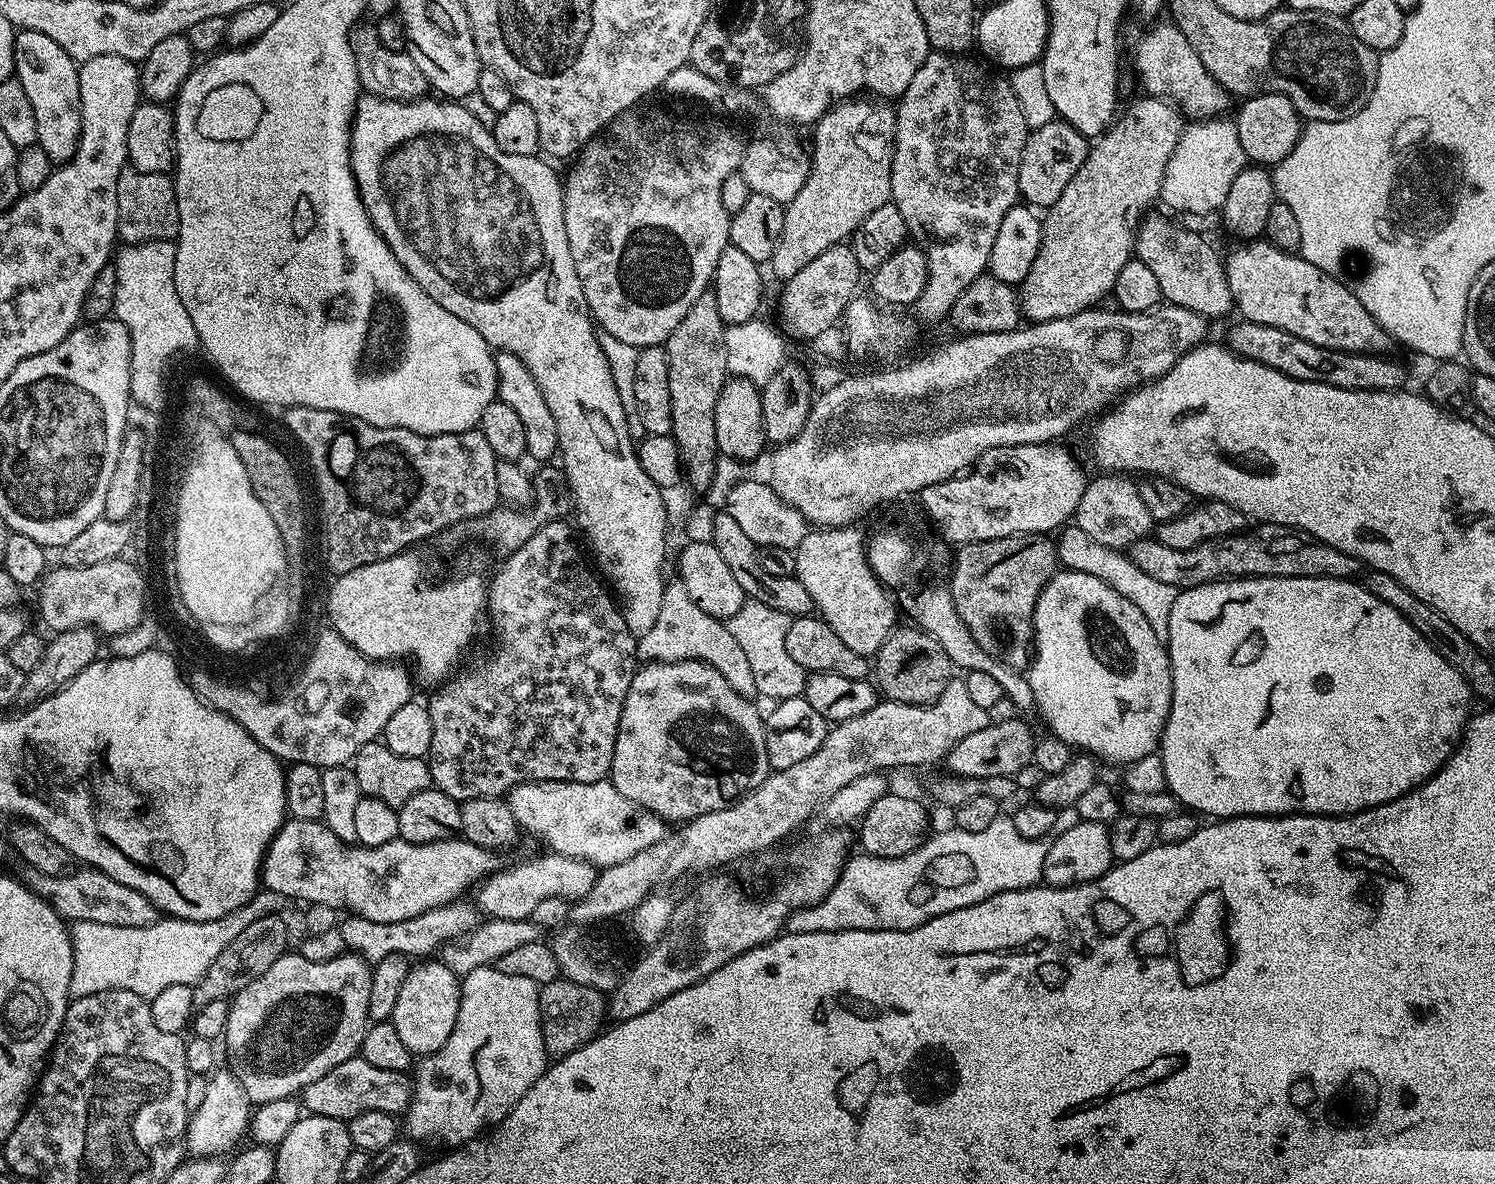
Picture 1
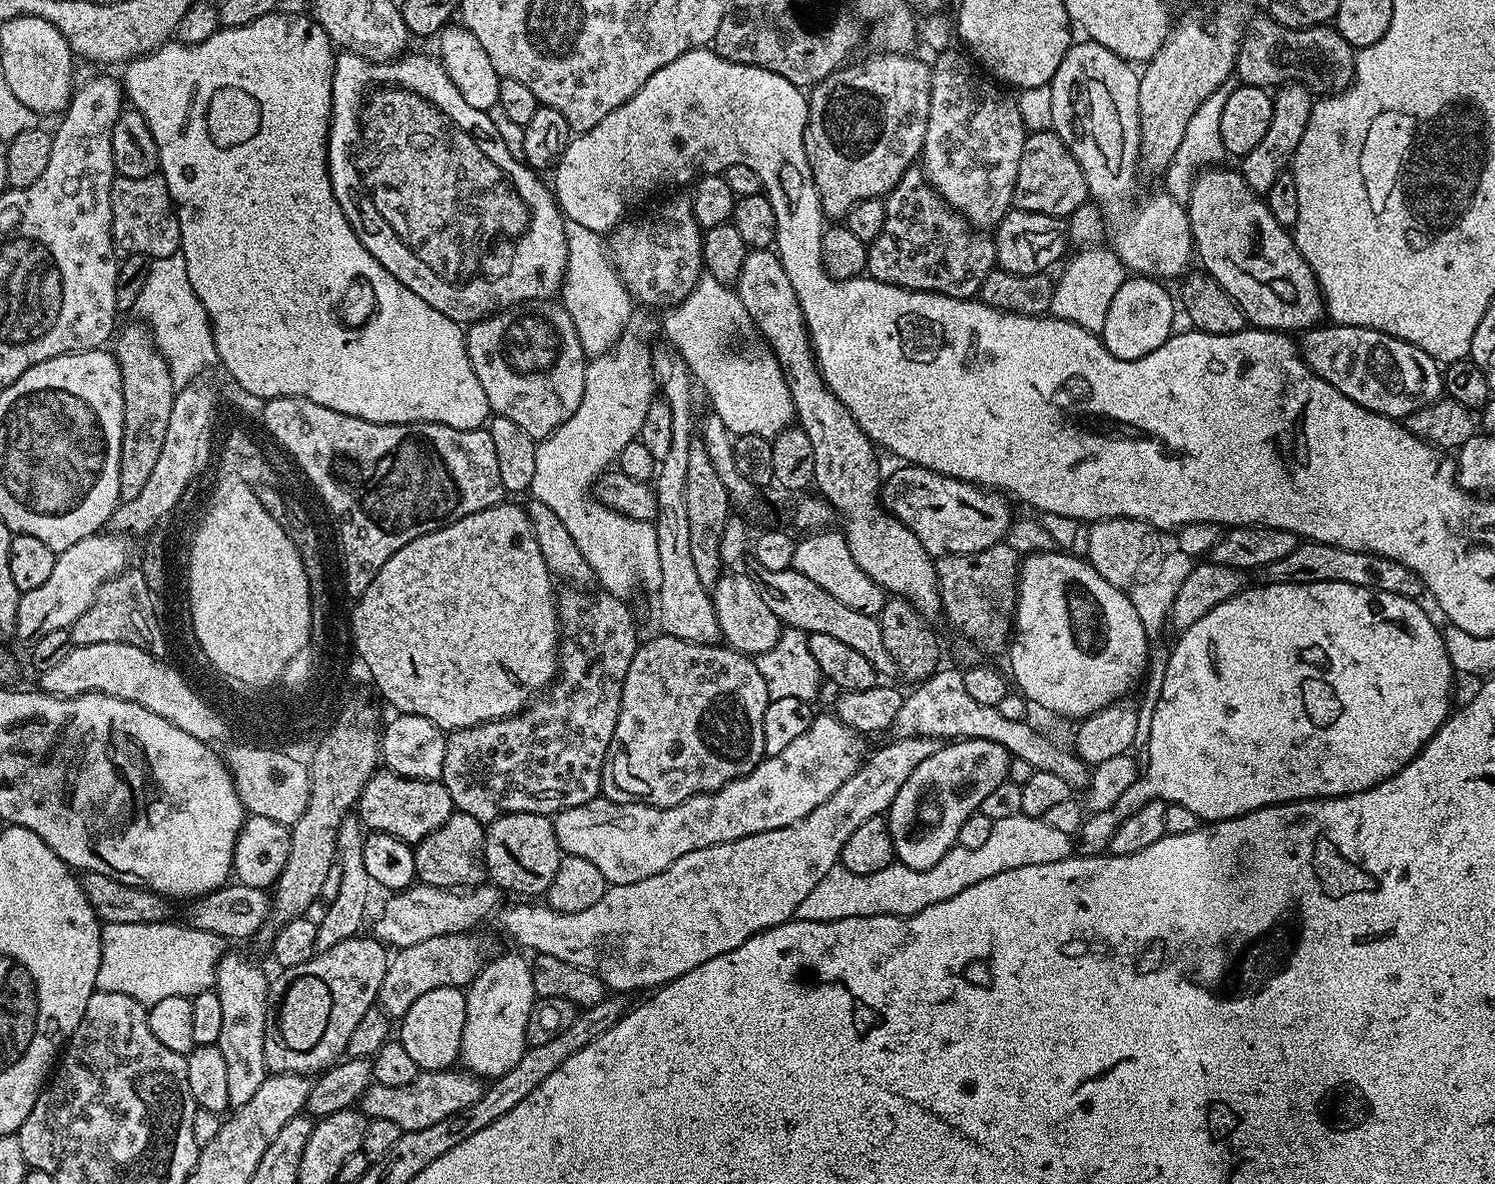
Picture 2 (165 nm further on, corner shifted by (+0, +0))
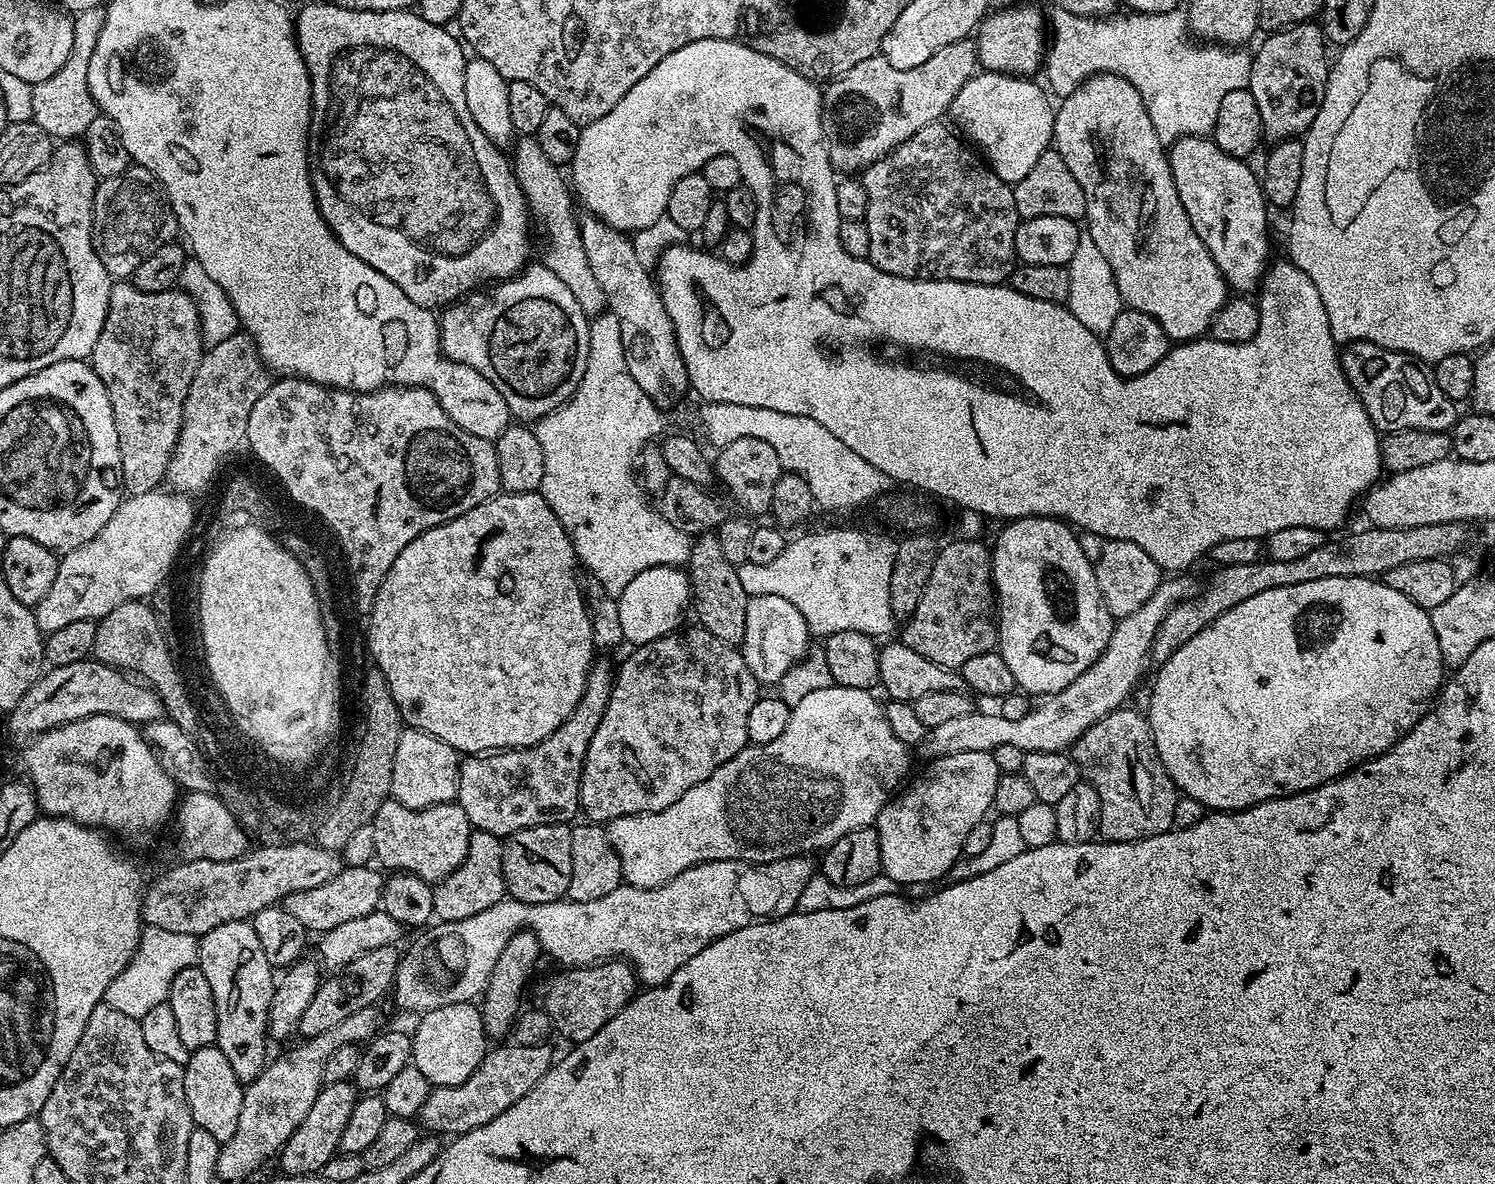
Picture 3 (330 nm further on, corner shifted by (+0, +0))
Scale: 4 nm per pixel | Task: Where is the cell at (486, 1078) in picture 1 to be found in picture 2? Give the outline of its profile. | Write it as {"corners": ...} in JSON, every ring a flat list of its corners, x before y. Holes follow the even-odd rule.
{"corners":[[512,952,497,960,489,959,466,989,466,1030,462,1030,459,1063,481,1078,506,1074,528,1047,526,1022,537,999,532,966,527,959,524,961]]}

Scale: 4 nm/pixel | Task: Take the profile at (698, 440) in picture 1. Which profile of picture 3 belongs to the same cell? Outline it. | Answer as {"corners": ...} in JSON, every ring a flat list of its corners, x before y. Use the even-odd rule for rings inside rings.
{"corners":[[701,534,692,541,692,553,686,565,688,580,692,585,692,604,699,627,705,628,714,638,739,646,746,634,746,606,748,594,738,580,737,565,726,560,716,534]]}

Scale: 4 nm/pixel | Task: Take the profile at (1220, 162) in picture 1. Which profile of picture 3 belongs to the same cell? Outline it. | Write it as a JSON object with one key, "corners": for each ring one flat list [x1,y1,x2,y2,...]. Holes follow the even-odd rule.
{"corners":[[1055,9,1053,13,1052,22,1050,18,1048,24,1048,47,1044,56,1044,73,1049,91,1052,90,1058,98,1069,96,1078,85,1097,72,1109,72,1126,78,1126,82,1138,90,1146,106,1146,114,1150,114,1150,122,1154,122,1154,130,1166,146,1171,146,1179,136,1208,136,1218,118,1218,106,1222,106,1222,98,1226,98,1230,90,1247,88,1250,82,1252,56,1244,53,1245,49,1240,46,1225,46,1215,42,1201,46,1190,38,1188,18,1183,11,1149,16,1113,14,1103,18,1079,16,1064,9]]}

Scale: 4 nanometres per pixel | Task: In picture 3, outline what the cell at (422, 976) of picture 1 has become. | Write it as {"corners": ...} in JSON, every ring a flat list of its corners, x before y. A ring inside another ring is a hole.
{"corners":[[454,1002,454,1006,438,1006,438,1010,430,1010,419,1017,416,1024,416,1032,411,1033,412,1037,412,1059,411,1063,422,1070,422,1075,433,1084,442,1086,458,1086,478,1070,482,1058,490,1050,490,1037,484,1031,484,1015,479,1007,472,1002]]}

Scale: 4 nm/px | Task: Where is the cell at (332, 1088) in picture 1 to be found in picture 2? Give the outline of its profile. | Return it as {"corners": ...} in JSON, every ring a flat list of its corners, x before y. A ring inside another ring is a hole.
{"corners":[[467,1070,456,1071,421,1071,410,1086,382,1086,373,1082,358,1101,359,1111,374,1120,386,1118,386,1122,394,1122,401,1132,426,1130,426,1126,434,1126,434,1122,442,1122,442,1118,450,1118,450,1114,458,1114,458,1110,474,1106,474,1102,478,1102,483,1095,486,1088,481,1077]]}

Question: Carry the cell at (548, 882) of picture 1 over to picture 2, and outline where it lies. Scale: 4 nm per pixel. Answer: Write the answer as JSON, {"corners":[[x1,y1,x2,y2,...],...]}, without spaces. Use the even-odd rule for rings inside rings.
{"corners":[[416,882,389,896,392,897,385,902,384,909,376,920,374,936,381,944,399,950,406,946,415,946,417,942,426,942,429,938,472,930,475,924,501,907,502,892,488,882,467,890,435,888]]}

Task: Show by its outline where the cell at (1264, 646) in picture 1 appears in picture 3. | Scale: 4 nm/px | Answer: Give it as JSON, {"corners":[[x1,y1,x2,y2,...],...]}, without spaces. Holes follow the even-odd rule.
{"corners":[[1371,576,1317,578,1314,582,1298,582,1298,586,1262,590,1262,594,1254,594,1254,598,1246,598,1246,602,1238,602,1238,606,1223,612,1210,626,1194,634,1194,638,1183,644,1169,660,1163,661,1159,668,1160,673,1152,684,1152,697,1148,696,1146,700,1146,719,1152,727,1162,766,1183,795,1202,802,1205,809,1218,812,1239,812,1241,808,1253,808,1256,804,1275,800,1277,796,1308,792,1340,776,1347,776,1359,764,1393,748,1427,714,1446,680,1446,665,1442,650,1438,650,1438,638,1434,638,1429,609,1410,602,1410,598,1398,594,1398,590,1390,590,1383,579]]}

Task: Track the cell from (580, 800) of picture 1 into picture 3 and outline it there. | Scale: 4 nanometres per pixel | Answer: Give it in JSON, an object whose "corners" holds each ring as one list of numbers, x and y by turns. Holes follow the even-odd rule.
{"corners":[[835,686,817,690,803,698,802,702,791,707,790,722,786,722,786,730,782,730,782,734,778,734,778,738,774,738,774,742,749,743,748,747,743,748,734,758,730,758,730,762,718,766,718,770,714,770,714,774,710,774,710,778,706,778,706,782,698,782,698,786,690,786,690,790,686,790,686,794,682,794,682,798,678,798,678,802,657,812,639,812,607,821,610,846,614,846,618,858,622,862,624,880,636,888,657,888,696,864,705,864,715,860,745,860,747,864,769,864,785,860,787,856,804,858,812,854,808,852,818,851,817,853,819,853,821,850,827,850,831,844,838,842,838,838,842,838,850,830,875,825,876,815,884,809,884,805,905,783,904,775,908,772,910,748,909,745,898,742,894,730,890,730,887,711,872,695,873,693,869,690,837,688]]}

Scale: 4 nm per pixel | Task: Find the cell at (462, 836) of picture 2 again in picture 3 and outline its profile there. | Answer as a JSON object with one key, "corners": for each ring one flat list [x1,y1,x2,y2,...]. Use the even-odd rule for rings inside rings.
{"corners":[[473,831,468,853,463,862,432,889,432,910,437,921,474,918,482,910,490,910,499,900,505,899,502,854,504,840,489,832]]}

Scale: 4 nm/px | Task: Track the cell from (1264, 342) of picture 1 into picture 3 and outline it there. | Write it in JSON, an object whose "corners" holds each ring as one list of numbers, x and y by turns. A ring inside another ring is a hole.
{"corners":[[1355,340,1353,344,1343,345,1339,353,1340,365,1356,391,1356,397,1362,402,1366,414,1372,424,1381,433,1397,432,1398,430,1430,430,1431,432,1448,432,1458,419,1457,401,1446,398,1442,390,1438,390,1438,382,1432,373,1433,365,1427,360,1420,360,1405,352,1386,350,1374,342]]}

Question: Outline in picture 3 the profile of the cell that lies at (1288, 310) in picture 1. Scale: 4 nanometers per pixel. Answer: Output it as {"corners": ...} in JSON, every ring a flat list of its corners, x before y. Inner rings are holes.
{"corners":[[1179,136,1167,149,1167,154,1178,198,1182,198,1194,234,1198,234,1206,250,1210,250,1210,258,1214,258,1229,289,1240,294,1255,293,1270,263,1269,209,1261,177,1257,173,1255,176,1244,160,1226,154,1208,136]]}

